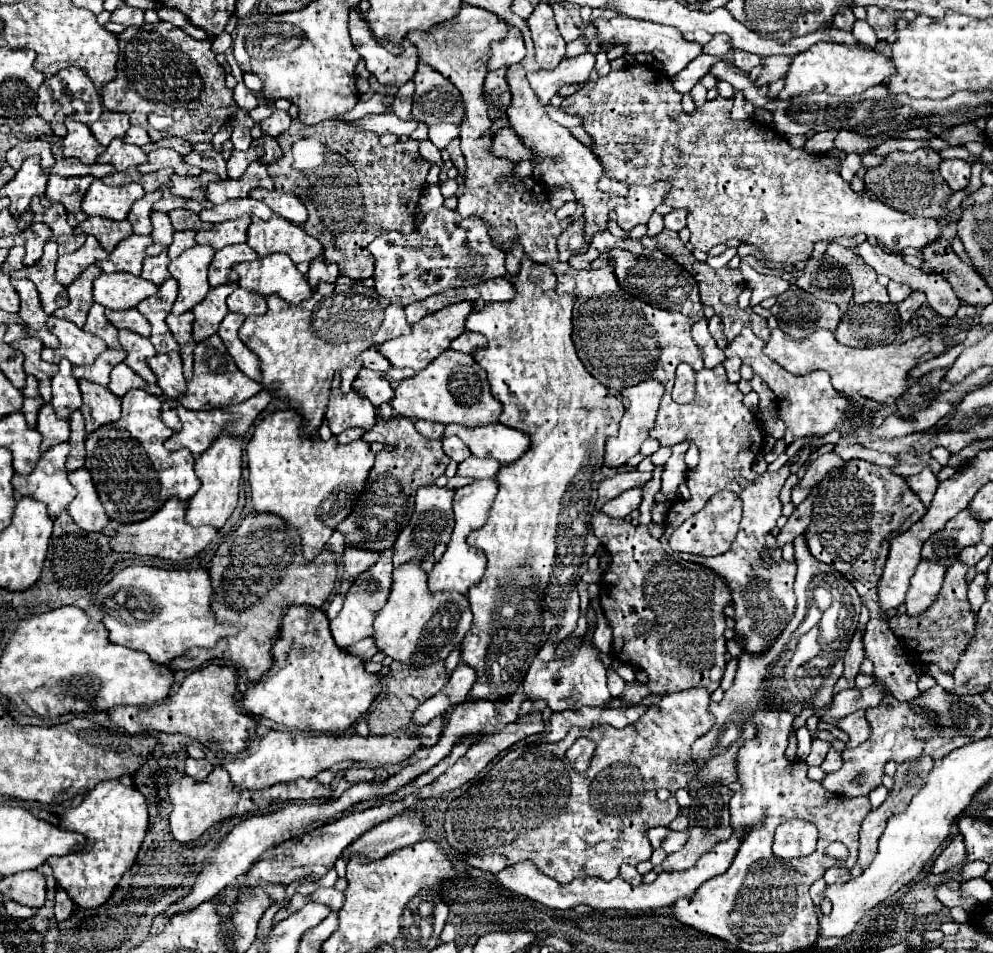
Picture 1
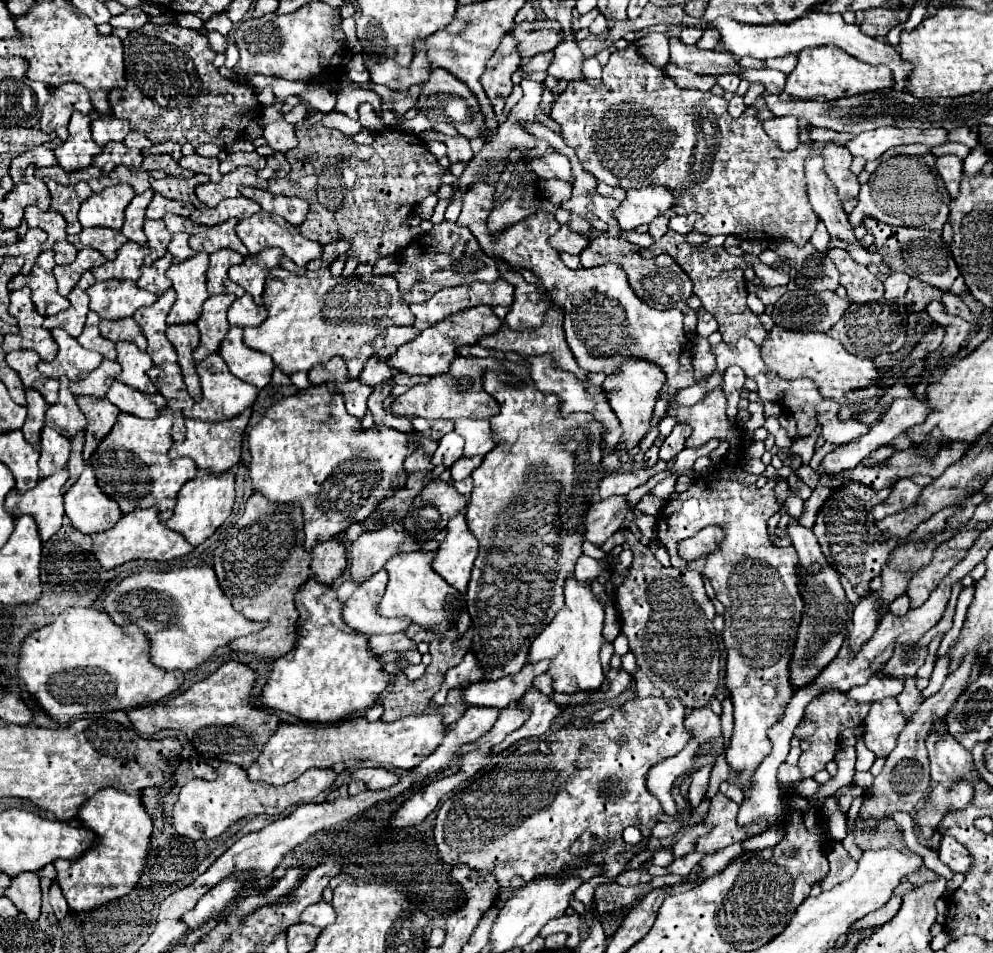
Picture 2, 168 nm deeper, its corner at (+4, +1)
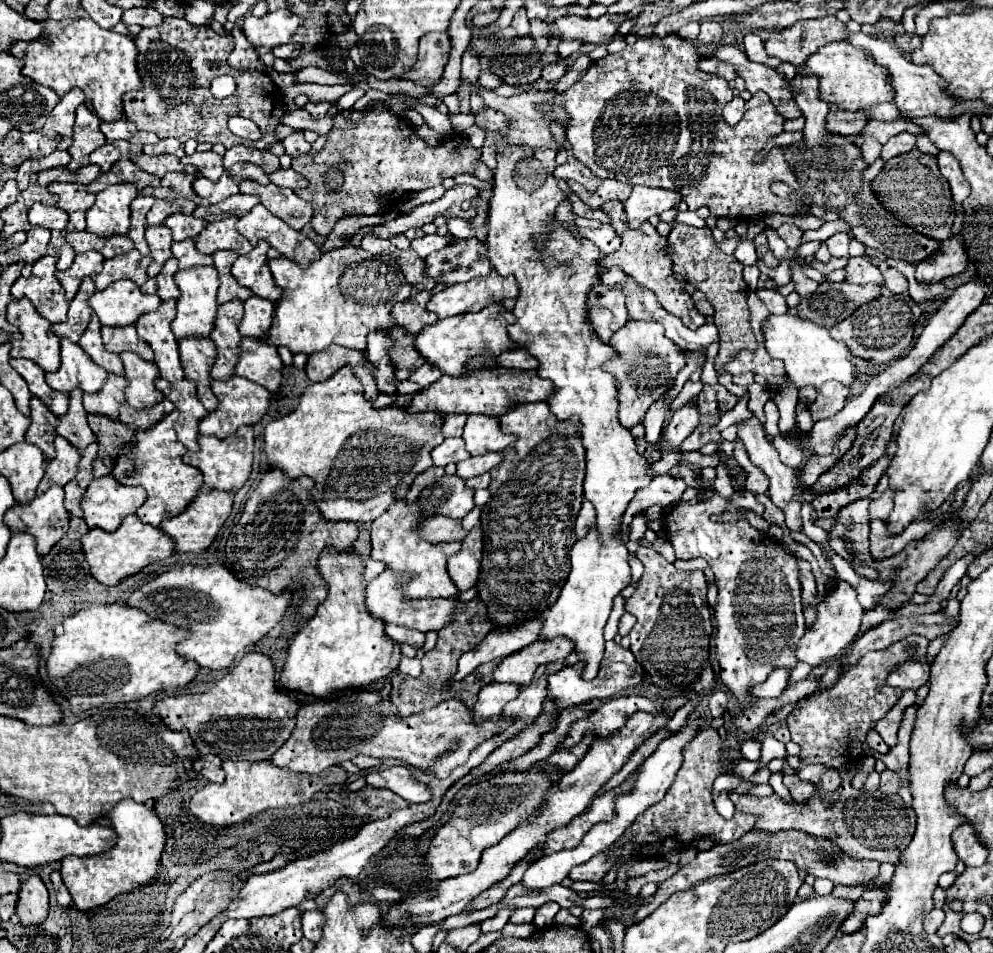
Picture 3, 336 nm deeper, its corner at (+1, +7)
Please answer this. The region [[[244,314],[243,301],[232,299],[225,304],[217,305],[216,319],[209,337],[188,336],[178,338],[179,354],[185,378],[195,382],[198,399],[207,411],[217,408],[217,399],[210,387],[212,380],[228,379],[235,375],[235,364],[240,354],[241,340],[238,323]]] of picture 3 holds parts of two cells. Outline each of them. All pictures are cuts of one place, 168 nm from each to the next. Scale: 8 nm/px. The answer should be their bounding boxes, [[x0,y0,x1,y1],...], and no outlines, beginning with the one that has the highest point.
[[209,299,243,380],[178,336,217,411]]

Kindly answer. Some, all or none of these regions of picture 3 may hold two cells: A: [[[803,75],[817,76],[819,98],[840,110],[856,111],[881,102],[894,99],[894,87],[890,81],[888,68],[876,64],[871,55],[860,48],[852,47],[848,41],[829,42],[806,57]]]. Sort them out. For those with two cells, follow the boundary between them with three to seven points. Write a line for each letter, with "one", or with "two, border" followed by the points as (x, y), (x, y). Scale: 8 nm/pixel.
A: one

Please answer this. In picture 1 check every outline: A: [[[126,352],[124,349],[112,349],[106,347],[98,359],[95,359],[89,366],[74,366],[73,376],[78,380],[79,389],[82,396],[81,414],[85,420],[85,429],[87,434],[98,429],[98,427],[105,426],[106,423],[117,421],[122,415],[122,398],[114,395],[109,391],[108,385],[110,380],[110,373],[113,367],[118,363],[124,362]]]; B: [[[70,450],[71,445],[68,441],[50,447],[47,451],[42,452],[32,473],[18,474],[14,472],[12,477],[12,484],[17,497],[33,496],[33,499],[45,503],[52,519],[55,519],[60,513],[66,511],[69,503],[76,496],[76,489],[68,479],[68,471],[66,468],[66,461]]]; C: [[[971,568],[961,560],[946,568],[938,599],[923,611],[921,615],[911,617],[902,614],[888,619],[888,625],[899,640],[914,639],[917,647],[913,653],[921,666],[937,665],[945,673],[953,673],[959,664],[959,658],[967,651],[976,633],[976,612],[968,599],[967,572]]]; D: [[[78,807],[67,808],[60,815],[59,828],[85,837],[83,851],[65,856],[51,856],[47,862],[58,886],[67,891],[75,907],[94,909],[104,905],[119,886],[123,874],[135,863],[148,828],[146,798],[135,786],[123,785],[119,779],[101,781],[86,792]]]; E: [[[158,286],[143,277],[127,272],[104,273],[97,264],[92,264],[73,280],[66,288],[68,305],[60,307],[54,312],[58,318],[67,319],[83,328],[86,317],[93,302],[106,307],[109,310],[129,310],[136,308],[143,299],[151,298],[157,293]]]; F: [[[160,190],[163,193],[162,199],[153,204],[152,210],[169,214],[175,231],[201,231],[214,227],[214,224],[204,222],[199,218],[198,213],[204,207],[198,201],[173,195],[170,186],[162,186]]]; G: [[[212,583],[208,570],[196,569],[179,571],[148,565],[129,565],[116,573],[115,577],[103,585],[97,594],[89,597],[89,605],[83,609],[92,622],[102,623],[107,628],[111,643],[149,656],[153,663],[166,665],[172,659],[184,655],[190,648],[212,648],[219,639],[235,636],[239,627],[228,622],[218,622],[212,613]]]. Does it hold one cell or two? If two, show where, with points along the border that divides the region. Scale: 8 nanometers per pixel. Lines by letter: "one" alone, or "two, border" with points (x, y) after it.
A: two, border (78, 380), (86, 378), (105, 386)
B: one
C: one
D: one
E: two, border (101, 271), (92, 283), (91, 298), (93, 301)
F: two, border (167, 213), (174, 208), (188, 208), (197, 213)
G: one

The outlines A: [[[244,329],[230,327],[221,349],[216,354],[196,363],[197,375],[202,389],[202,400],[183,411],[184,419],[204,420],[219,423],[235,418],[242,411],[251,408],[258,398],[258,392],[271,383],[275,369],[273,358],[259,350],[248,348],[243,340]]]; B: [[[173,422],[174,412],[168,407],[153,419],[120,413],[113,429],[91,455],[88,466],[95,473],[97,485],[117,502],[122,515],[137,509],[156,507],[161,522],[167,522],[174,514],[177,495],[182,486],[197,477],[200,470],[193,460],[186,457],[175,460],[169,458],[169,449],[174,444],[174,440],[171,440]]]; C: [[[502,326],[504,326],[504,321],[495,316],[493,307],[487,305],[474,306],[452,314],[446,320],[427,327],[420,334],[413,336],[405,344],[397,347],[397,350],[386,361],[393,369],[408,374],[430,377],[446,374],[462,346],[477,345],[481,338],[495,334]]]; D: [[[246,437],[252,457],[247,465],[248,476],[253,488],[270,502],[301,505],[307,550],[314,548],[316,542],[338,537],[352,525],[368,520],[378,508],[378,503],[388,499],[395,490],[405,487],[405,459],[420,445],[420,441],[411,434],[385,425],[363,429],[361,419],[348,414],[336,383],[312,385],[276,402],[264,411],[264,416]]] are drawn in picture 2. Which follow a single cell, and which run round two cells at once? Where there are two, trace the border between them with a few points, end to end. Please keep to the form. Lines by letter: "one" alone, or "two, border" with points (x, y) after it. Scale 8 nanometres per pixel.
A: two, border (218, 352), (234, 375), (248, 383), (252, 383), (259, 391)
B: one
C: one
D: one

